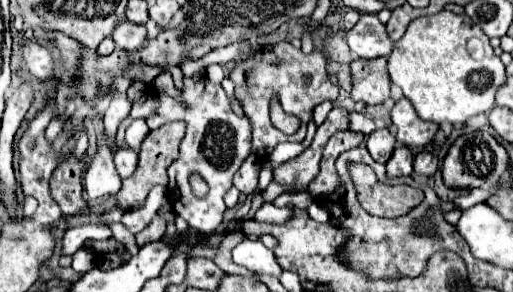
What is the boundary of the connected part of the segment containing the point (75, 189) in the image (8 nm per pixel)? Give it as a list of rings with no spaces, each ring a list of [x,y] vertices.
[[[71,152],[71,158],[63,158],[59,166],[53,170],[49,186],[51,186],[51,196],[59,204],[63,214],[85,214],[87,212],[87,202],[83,200],[81,192],[81,176],[83,170],[87,168],[87,154],[83,158],[77,158],[75,152]]]

